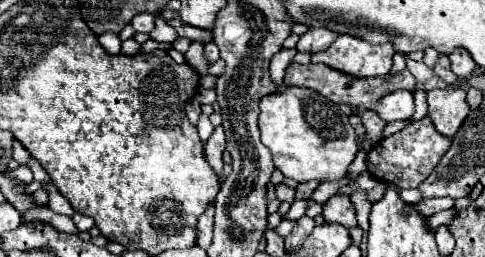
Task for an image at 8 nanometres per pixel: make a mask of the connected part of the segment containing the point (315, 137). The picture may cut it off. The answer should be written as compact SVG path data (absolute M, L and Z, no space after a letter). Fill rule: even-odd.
M282 87L280 93L260 99L260 137L270 149L274 165L284 177L304 181L338 181L358 153L358 137L350 125L350 113L338 103L304 87Z

